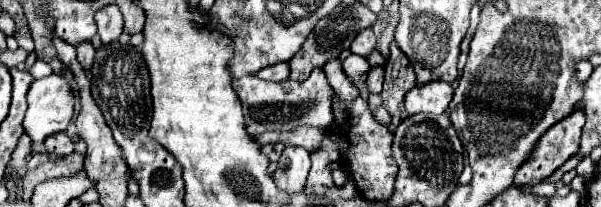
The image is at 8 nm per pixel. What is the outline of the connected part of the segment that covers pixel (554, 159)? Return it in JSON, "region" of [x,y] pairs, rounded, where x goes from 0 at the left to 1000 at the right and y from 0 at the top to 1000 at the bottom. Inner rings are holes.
{"region":[[[958,527],[938,585],[928,585],[892,700],[892,739],[865,807],[855,884],[892,894],[915,855],[928,807],[935,807],[965,720],[965,662],[972,614],[972,536]]]}

